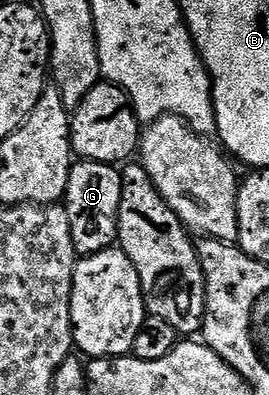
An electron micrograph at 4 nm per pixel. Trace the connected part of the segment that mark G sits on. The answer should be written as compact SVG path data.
M78 159L73 165L63 207L71 222L71 238L81 256L114 247L117 240L117 219L121 201L121 174L112 164Z

